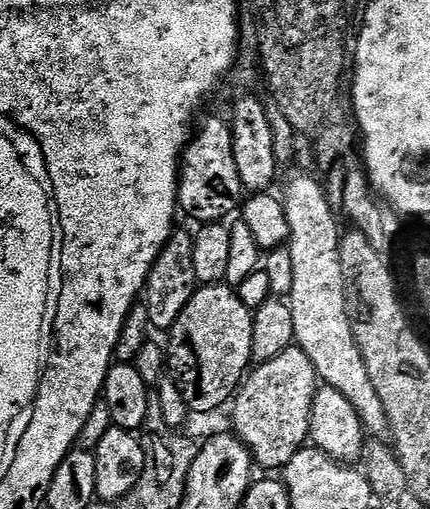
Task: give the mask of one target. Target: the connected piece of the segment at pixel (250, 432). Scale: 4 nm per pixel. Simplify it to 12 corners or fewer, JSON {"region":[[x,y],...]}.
{"region":[[298,346],[257,364],[232,431],[265,468],[309,440],[319,387]]}

